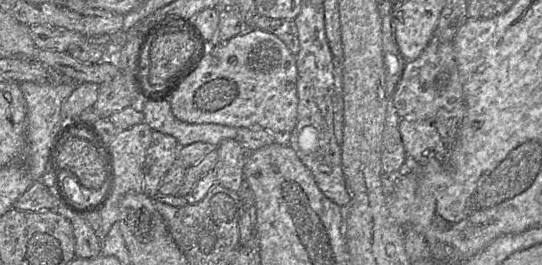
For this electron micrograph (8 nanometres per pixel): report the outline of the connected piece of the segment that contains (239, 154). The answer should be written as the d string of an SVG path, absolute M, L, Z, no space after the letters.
M225 139L216 148L218 161L214 170L218 183L238 192L244 180L247 150L236 139Z

